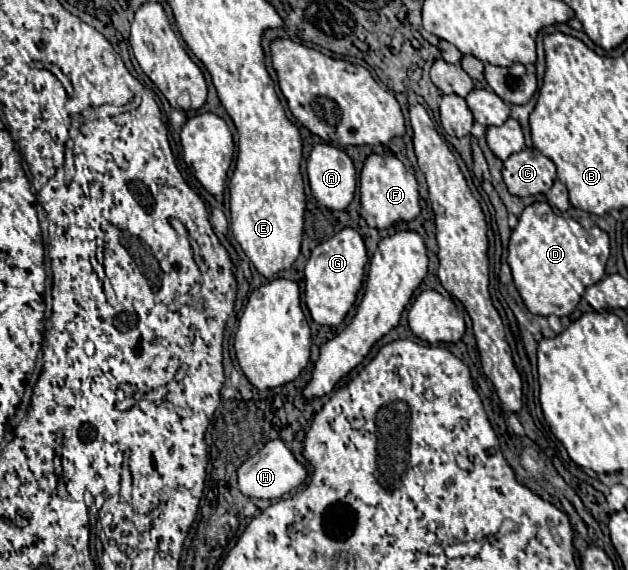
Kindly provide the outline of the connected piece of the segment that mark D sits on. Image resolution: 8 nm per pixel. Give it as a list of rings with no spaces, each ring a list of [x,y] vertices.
[[[532,203],[522,211],[522,215],[518,217],[518,225],[510,235],[510,245],[508,245],[508,265],[512,269],[516,289],[522,295],[528,311],[542,317],[572,315],[584,291],[596,285],[604,277],[604,267],[608,257],[610,257],[608,233],[604,233],[598,227],[584,229],[578,221],[564,219],[564,215],[552,211],[548,203]]]

